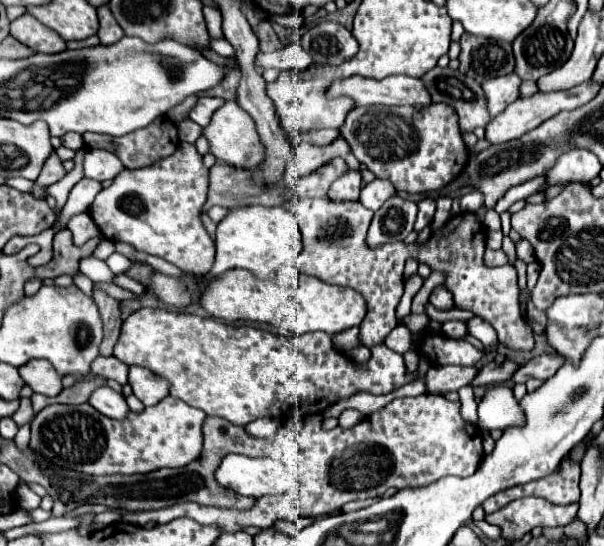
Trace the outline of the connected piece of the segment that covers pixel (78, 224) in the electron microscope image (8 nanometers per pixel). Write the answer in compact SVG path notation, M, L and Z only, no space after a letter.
M77 214L77 216L73 216L73 218L69 220L67 228L71 230L73 240L75 240L77 244L83 244L83 242L87 242L89 238L101 234L101 232L97 230L95 222L89 218L89 214Z

